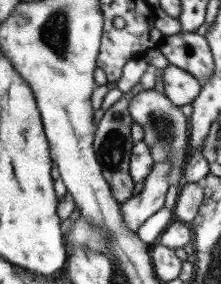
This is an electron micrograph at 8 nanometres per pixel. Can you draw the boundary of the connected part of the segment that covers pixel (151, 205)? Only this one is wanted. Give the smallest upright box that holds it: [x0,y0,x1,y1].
[119,162,171,232]

